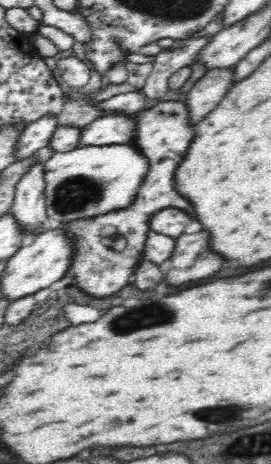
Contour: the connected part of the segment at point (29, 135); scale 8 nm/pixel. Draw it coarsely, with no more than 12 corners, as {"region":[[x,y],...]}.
{"region":[[45,112],[24,128],[18,157],[51,144],[61,126],[57,112]]}

